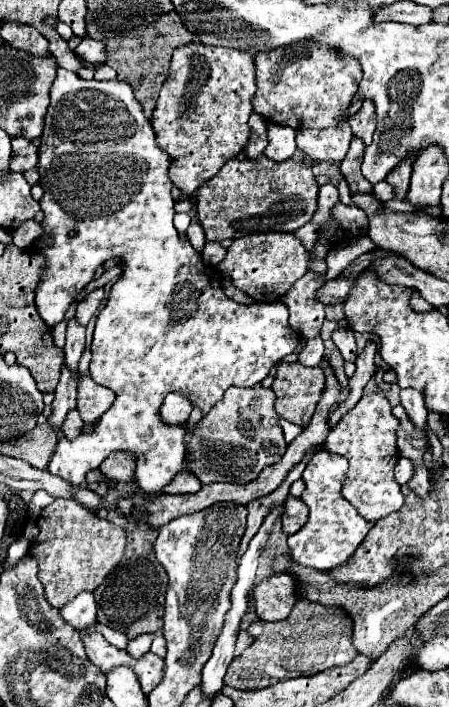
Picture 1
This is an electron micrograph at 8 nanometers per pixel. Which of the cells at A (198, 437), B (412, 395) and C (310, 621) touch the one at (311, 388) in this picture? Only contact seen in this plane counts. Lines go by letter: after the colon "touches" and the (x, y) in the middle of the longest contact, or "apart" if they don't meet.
A: touches (275, 401)
B: apart
C: apart

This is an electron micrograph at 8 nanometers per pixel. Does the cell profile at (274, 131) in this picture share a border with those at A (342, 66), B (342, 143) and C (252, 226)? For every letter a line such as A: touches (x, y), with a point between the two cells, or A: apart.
A: touches (282, 124)
B: touches (295, 141)
C: touches (276, 160)

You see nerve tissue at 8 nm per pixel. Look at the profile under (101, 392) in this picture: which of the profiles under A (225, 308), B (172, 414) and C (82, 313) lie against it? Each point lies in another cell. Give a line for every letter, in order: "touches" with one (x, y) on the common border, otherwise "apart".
A: touches (107, 388)
B: apart
C: apart

